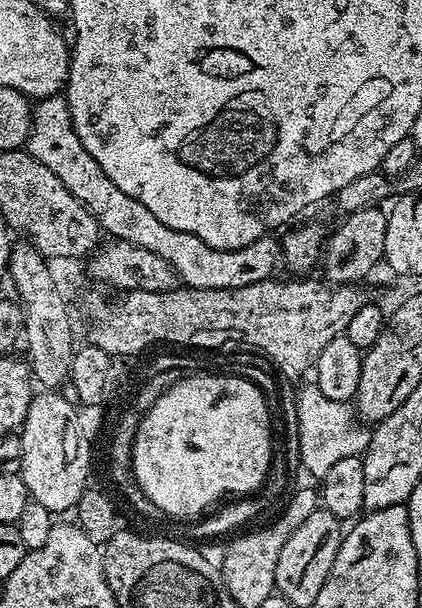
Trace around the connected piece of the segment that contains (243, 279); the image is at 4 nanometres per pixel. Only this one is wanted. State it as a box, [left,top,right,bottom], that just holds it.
[27,94,278,289]

